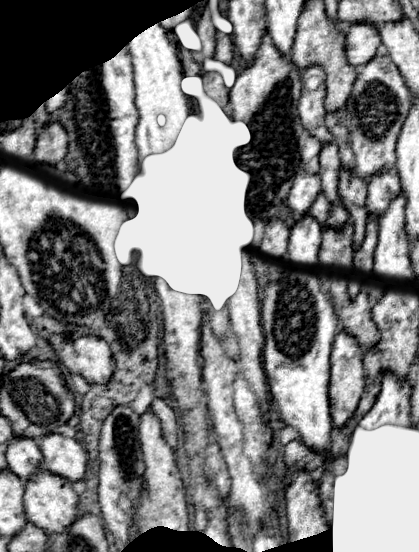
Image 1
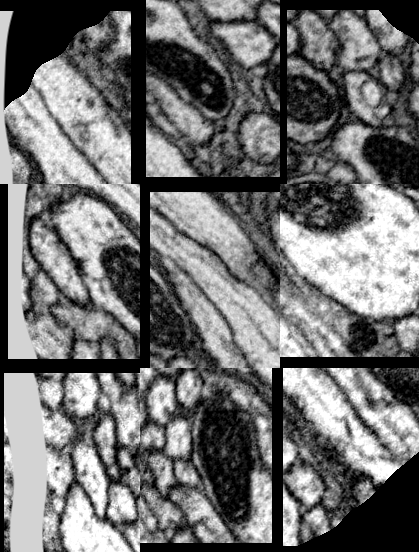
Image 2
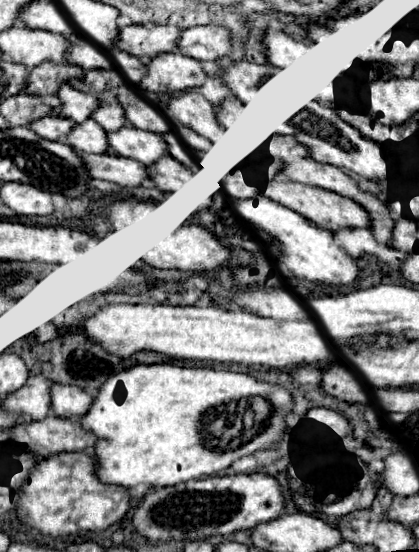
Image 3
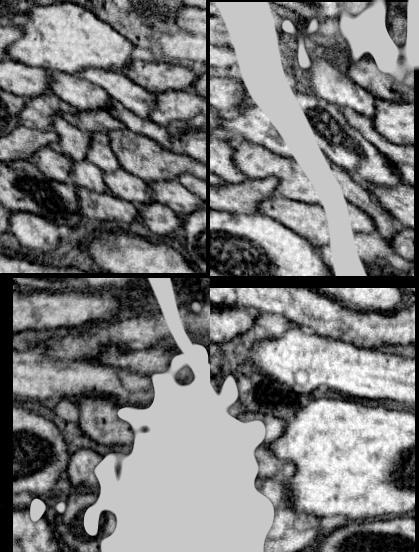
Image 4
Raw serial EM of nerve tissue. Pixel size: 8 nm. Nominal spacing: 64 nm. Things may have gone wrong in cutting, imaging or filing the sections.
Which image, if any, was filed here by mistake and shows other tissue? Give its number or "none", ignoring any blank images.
none

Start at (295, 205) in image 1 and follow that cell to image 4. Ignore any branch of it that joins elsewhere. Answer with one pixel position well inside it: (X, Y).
(83, 174)

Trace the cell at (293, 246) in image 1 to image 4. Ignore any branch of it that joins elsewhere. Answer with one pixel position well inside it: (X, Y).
(124, 184)

